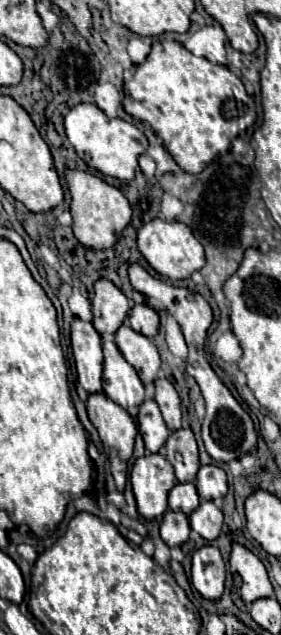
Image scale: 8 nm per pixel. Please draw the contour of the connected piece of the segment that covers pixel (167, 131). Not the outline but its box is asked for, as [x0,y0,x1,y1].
[124,41,250,173]

